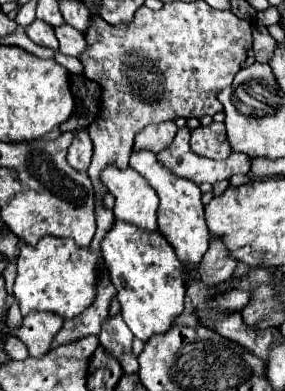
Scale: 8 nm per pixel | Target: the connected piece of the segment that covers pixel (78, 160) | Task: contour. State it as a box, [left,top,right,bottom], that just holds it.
[68,131,92,171]

